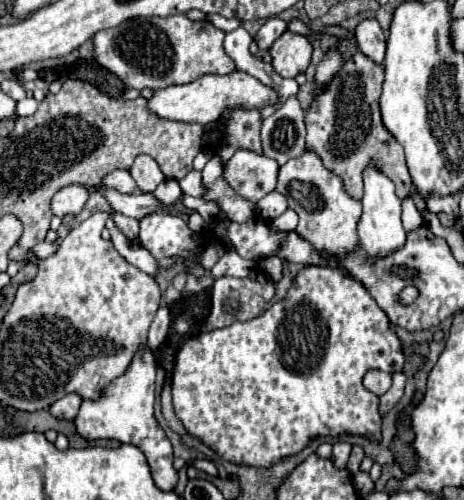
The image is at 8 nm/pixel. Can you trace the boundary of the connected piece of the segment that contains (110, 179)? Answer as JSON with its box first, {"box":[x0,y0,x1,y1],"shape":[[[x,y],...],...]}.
{"box":[101,170,137,194],"shape":[[[115,170],[111,174],[107,174],[103,180],[101,180],[101,186],[103,188],[111,188],[111,190],[117,190],[121,194],[131,194],[137,186],[131,178],[131,174],[127,170]]]}

